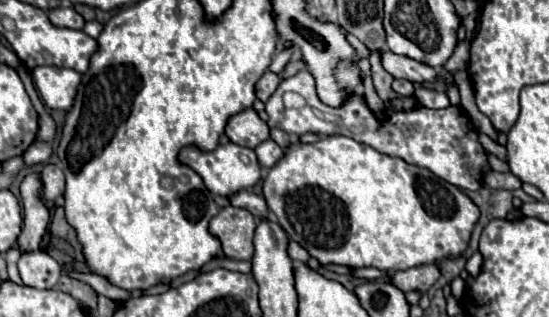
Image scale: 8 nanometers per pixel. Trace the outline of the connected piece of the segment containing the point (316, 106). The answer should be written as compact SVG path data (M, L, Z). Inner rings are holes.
M300 70L298 74L284 78L276 92L268 98L266 102L266 112L268 112L268 126L270 128L282 128L288 134L306 134L314 132L320 136L332 136L332 134L344 134L350 136L362 144L372 146L374 150L388 154L388 156L398 156L406 160L408 164L420 166L436 174L438 178L462 188L462 190L480 190L484 186L484 174L488 174L492 168L488 164L488 154L478 142L478 130L474 130L474 124L468 114L462 112L462 106L448 106L448 108L426 108L418 100L412 110L388 110L388 118L380 120L374 116L374 112L368 108L366 100L362 94L352 92L344 100L340 108L330 108L324 102L320 102L316 88L314 88L314 76L308 70ZM286 92L296 92L304 98L302 108L286 108L282 96ZM314 110L328 112L334 116L340 116L338 122L326 122L320 120Z

